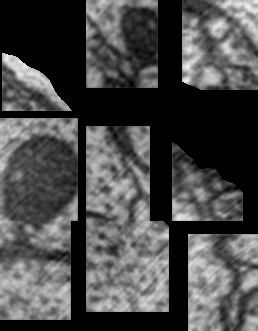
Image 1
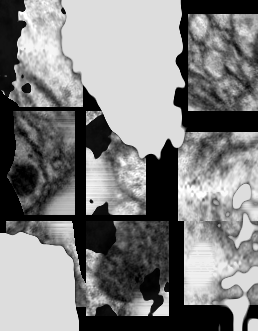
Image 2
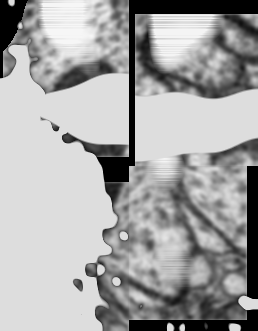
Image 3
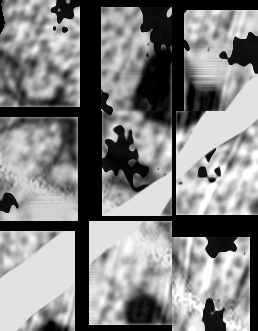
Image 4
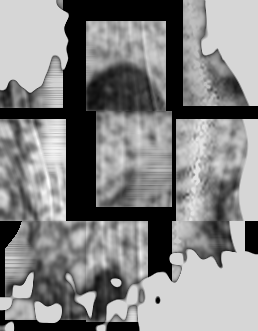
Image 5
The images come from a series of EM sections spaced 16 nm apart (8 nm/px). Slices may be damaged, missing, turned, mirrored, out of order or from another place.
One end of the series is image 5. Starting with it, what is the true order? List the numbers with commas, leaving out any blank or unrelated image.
5, 4, 3, 2, 1

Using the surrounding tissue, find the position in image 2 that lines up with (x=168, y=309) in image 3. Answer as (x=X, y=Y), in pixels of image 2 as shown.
(x=55, y=123)

